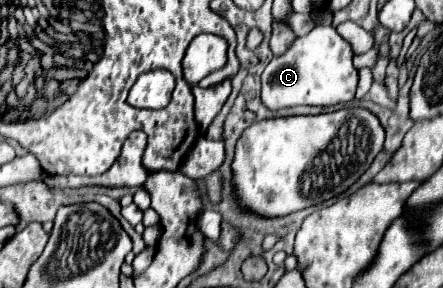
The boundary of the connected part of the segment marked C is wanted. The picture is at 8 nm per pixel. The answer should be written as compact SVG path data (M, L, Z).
M314 26L306 36L296 38L292 46L282 54L274 56L266 70L262 72L262 102L270 110L280 110L288 106L334 106L354 100L358 88L358 68L352 64L354 52L348 40L344 40L332 26Z

